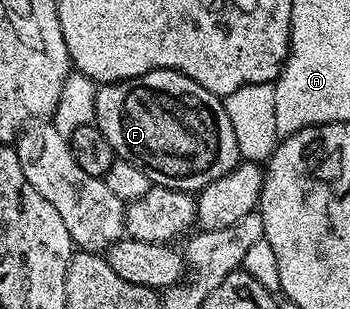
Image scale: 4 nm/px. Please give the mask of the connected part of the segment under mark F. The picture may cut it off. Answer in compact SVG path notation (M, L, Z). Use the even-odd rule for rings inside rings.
M153 68L148 74L140 74L136 78L101 85L96 94L94 123L104 138L108 138L117 159L132 162L132 166L144 170L151 185L160 188L197 194L204 186L216 182L216 178L233 172L240 162L236 133L232 130L232 122L228 122L223 97L204 90L200 82L192 82L192 78L176 70Z

